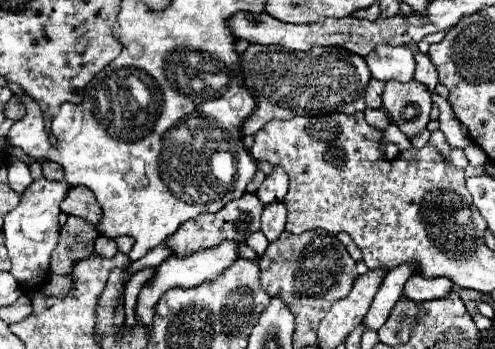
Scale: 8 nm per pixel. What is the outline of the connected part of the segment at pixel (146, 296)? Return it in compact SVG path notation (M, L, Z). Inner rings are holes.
M224 241L224 243L220 243L220 245L214 247L214 249L206 249L206 251L194 253L194 255L190 255L190 257L186 257L186 259L168 257L168 259L156 269L154 279L152 279L148 285L142 287L142 291L140 291L140 295L138 295L138 303L136 303L136 317L138 317L142 323L150 325L150 323L152 323L152 317L154 317L154 305L156 305L156 301L160 299L160 295L162 295L164 291L168 291L170 287L184 287L184 289L188 289L188 287L196 287L196 285L206 283L206 281L214 281L214 279L216 279L218 275L222 275L228 267L232 267L234 261L240 259L240 255L238 255L238 245L240 245L240 241Z

